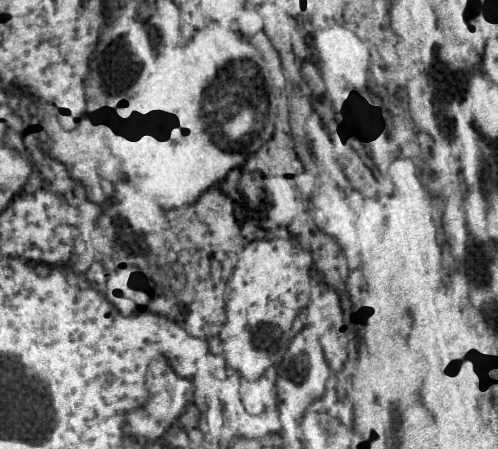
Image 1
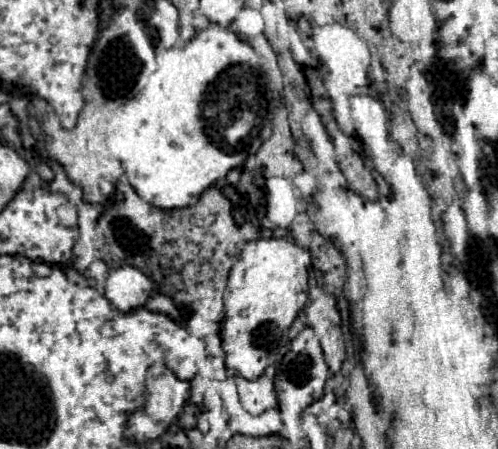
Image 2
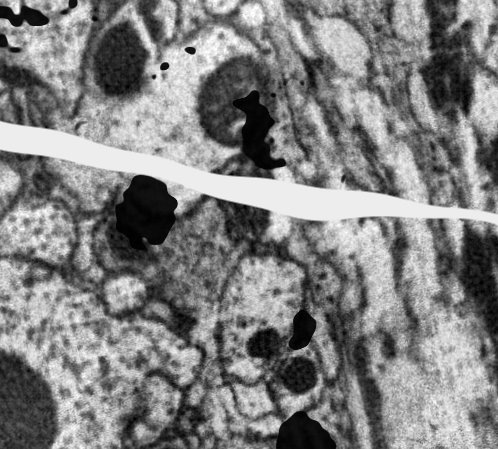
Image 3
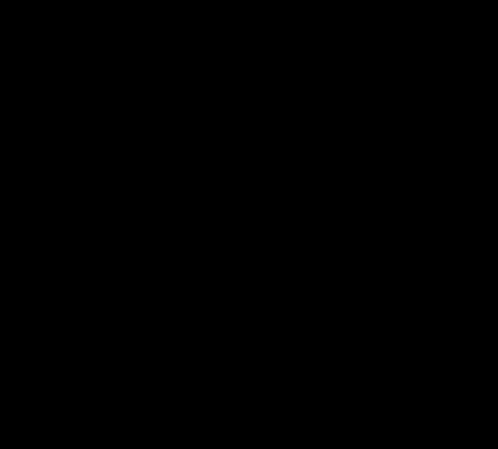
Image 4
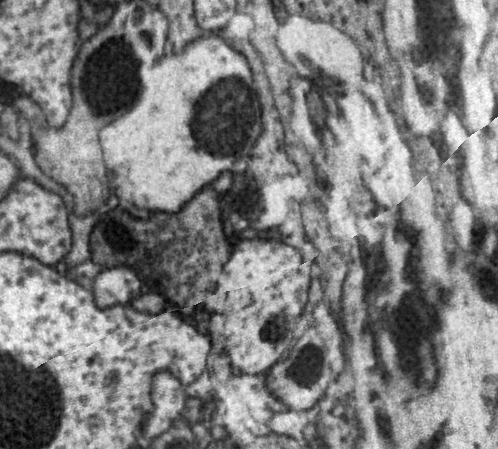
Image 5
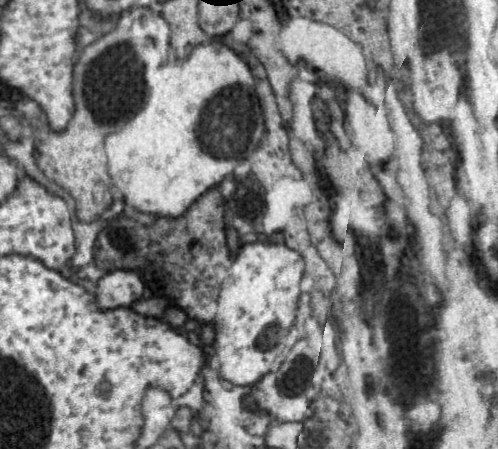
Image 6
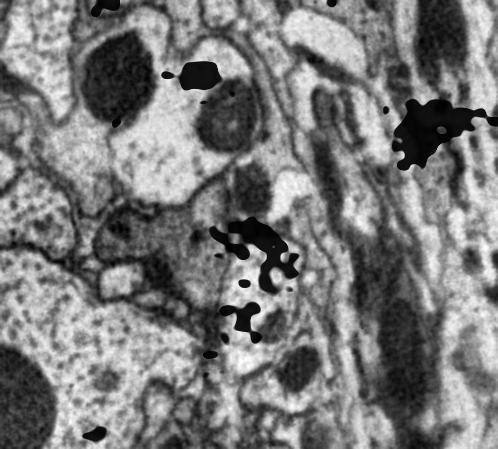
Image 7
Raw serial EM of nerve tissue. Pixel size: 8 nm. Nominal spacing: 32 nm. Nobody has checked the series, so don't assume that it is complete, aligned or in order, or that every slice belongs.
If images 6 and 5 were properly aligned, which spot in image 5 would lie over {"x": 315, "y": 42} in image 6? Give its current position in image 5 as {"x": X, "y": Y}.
{"x": 311, "y": 37}

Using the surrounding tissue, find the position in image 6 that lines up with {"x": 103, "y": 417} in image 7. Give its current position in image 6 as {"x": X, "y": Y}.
{"x": 101, "y": 425}

